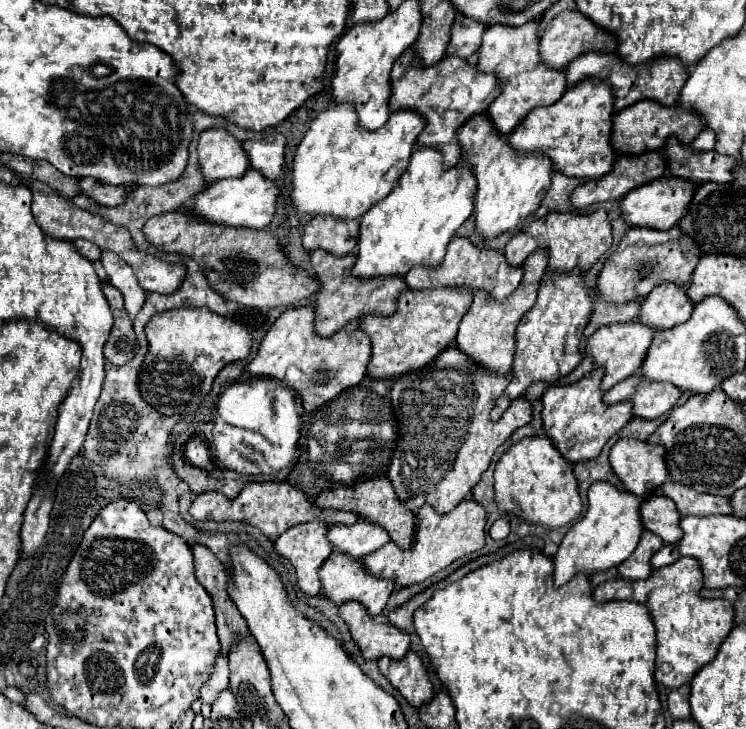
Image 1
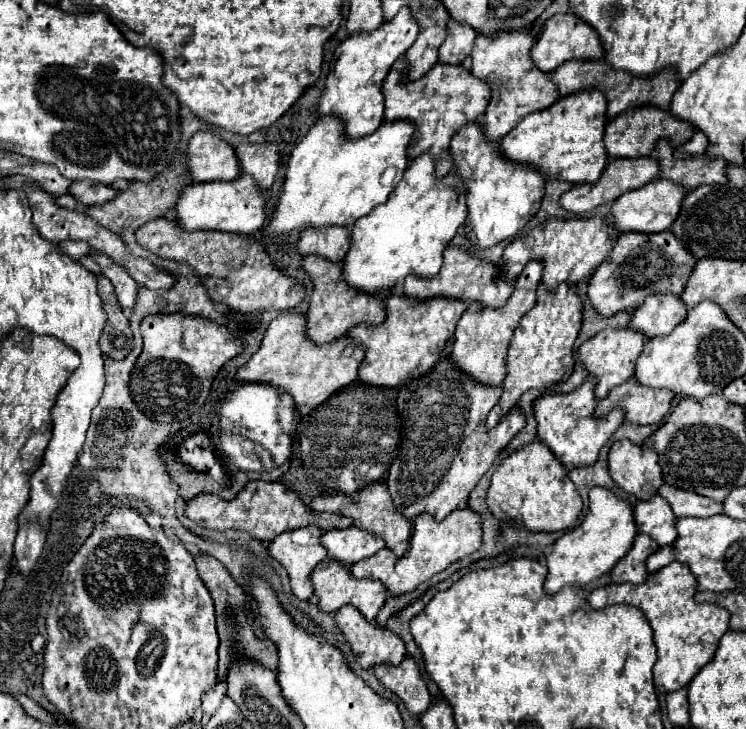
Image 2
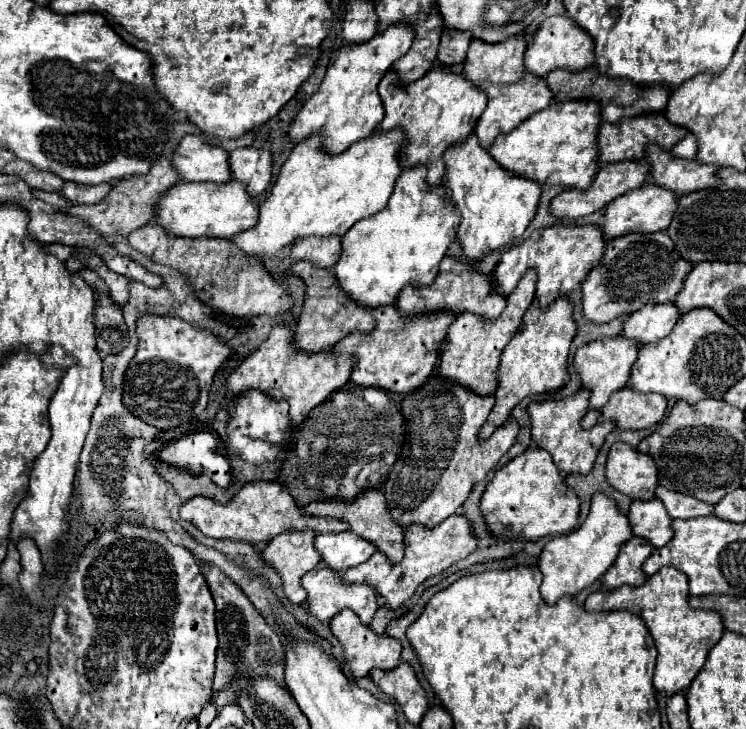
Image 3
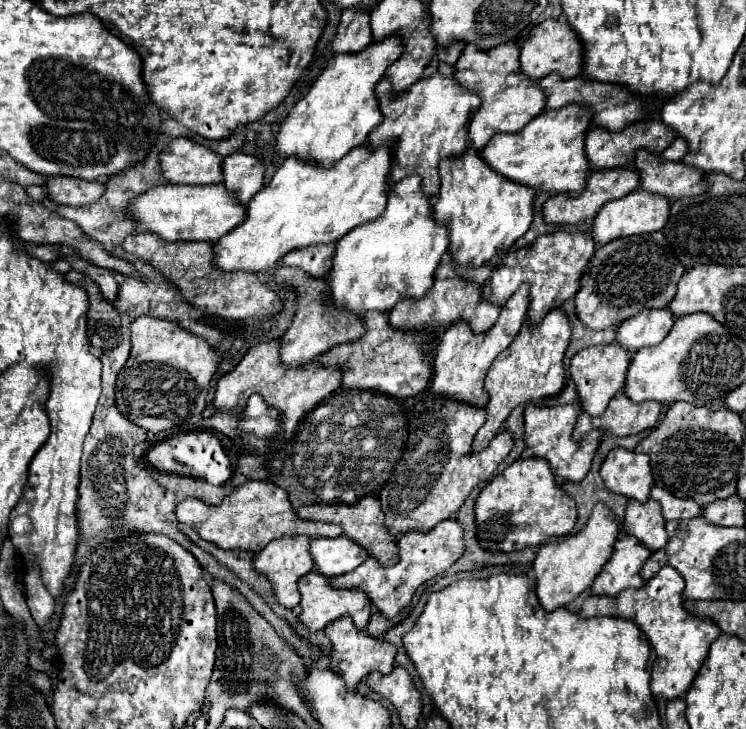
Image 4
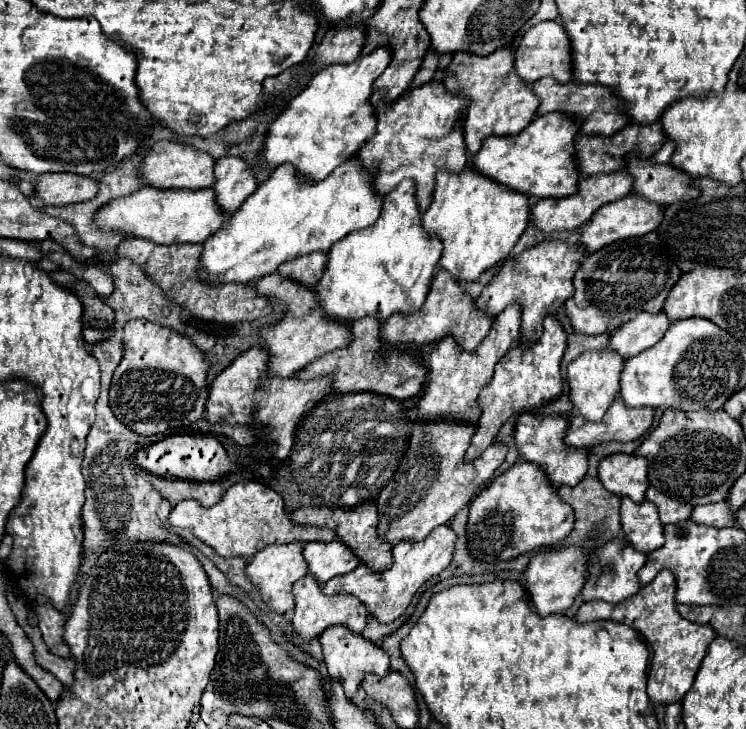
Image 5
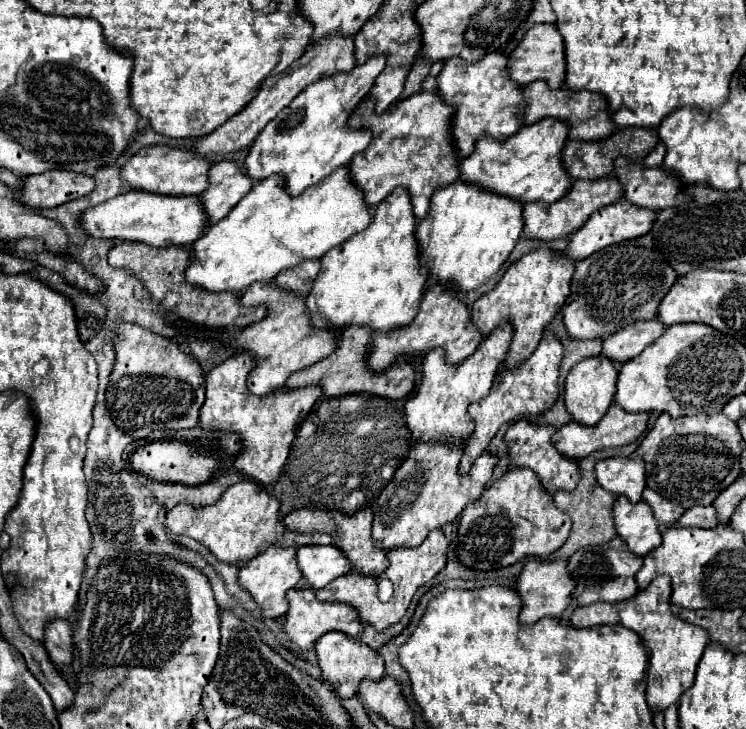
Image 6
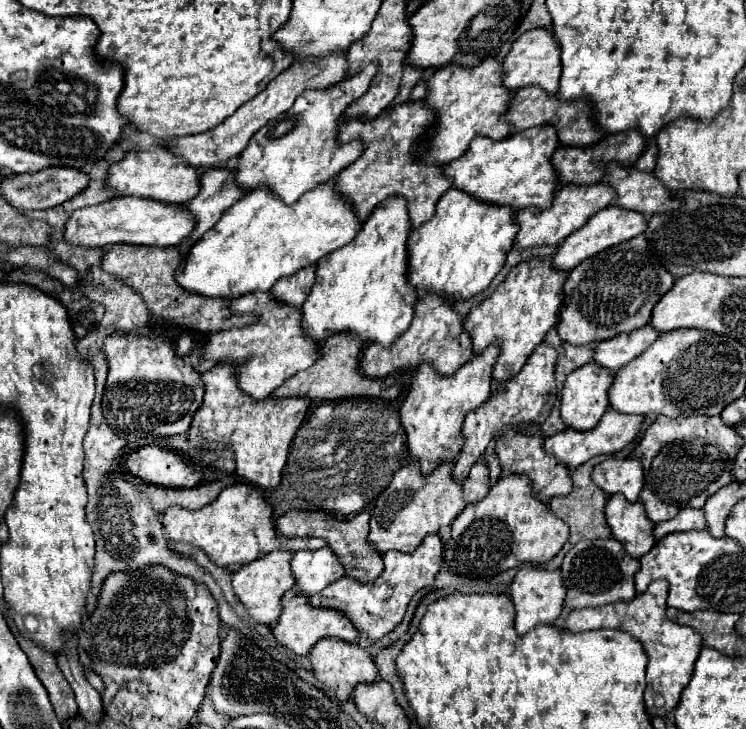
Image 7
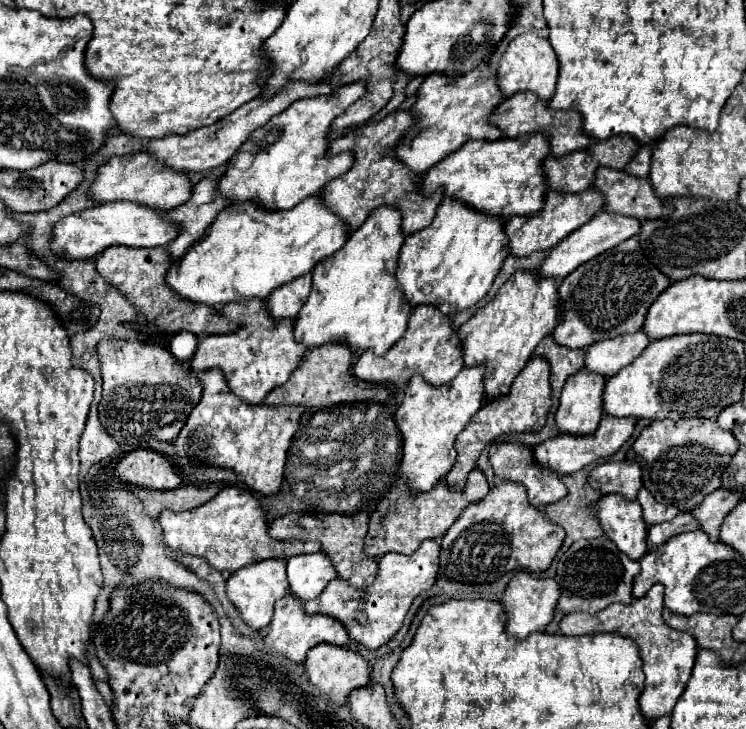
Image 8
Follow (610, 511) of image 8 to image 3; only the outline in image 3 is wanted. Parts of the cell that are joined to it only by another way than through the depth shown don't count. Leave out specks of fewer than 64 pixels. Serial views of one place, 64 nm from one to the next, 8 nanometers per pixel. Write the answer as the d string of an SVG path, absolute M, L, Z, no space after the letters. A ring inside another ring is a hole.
M656 498L648 502L634 500L630 504L628 522L632 532L638 538L644 538L646 542L650 542L654 548L668 544L668 540L672 538L672 530L670 530L672 518L666 514L664 504L660 504L660 500Z

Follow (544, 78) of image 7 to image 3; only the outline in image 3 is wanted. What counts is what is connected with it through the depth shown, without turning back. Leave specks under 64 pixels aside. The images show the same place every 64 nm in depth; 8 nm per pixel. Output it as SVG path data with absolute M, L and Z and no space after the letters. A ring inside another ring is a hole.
M566 16L546 18L538 26L532 42L526 48L524 66L528 72L540 78L544 78L548 72L556 68L562 68L568 72L580 72L592 66L592 40L588 40L588 36L584 36L584 32L580 32L580 28L576 28L576 24L572 24L572 20L568 20Z

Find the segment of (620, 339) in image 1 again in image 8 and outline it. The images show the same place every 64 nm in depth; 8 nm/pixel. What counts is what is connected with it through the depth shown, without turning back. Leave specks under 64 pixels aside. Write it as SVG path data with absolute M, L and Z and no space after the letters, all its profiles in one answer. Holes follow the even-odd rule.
M576 372L570 376L564 384L560 406L554 414L556 428L560 434L572 434L572 436L588 436L598 428L598 422L602 418L602 390L604 390L604 378L592 376L592 372Z

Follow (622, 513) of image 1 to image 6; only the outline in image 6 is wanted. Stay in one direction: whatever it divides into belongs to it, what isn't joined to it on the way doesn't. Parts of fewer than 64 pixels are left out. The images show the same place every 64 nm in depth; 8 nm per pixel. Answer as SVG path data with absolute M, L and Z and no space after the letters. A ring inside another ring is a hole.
M528 560L516 580L516 592L522 600L520 610L520 624L532 626L542 618L560 618L560 614L570 604L572 594L572 580L566 570L566 560Z

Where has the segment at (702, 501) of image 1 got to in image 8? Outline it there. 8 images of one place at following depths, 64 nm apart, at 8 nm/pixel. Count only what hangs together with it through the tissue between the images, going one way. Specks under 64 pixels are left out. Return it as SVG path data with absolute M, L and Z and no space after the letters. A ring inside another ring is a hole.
M640 488L638 502L640 502L642 510L644 510L644 522L648 526L660 524L660 522L666 522L666 520L672 520L680 512L676 506L666 506L666 504L656 502L656 498L646 488Z

